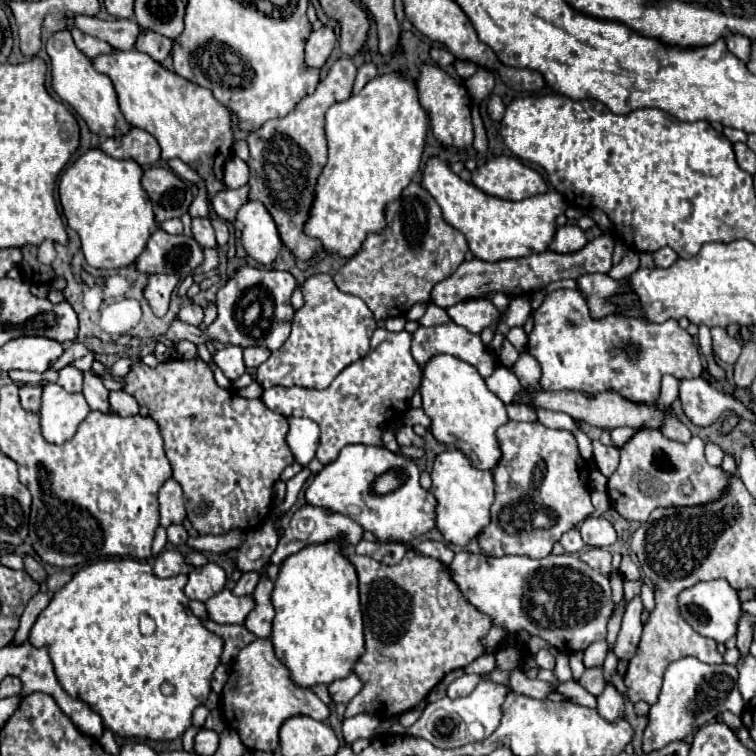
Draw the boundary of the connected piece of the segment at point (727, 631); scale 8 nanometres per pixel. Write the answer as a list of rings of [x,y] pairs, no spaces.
[[[724,578],[710,580],[710,582],[700,582],[680,594],[680,612],[696,632],[700,632],[706,638],[712,638],[716,642],[726,642],[738,632],[738,622],[744,616],[738,590],[734,590]]]

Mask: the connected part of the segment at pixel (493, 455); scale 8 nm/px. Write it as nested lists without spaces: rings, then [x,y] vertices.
[[[448,354],[432,356],[422,368],[420,394],[424,414],[432,420],[432,434],[438,442],[462,450],[474,468],[492,470],[498,464],[500,448],[494,432],[508,422],[508,414],[502,400],[488,390],[472,364]]]

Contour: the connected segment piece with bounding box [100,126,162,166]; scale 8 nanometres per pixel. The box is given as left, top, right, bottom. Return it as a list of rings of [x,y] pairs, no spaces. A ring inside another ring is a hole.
[[[132,126],[124,136],[106,138],[106,142],[102,142],[100,148],[112,158],[132,158],[140,166],[158,164],[162,160],[156,138],[150,132],[136,126]]]

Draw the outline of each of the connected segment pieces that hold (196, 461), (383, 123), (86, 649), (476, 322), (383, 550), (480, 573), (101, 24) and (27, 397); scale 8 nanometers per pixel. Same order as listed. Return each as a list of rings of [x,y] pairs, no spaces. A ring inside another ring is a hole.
[[[166,360],[156,368],[136,362],[122,378],[124,390],[132,394],[140,406],[146,406],[150,416],[160,424],[166,456],[174,468],[174,480],[184,490],[188,520],[200,536],[224,534],[228,530],[252,530],[264,524],[272,510],[272,486],[280,478],[282,470],[294,462],[294,456],[286,444],[288,418],[266,408],[262,398],[248,400],[238,396],[230,388],[220,388],[214,380],[210,366],[198,360]]]
[[[398,74],[376,76],[360,94],[334,104],[326,112],[328,162],[318,176],[304,234],[318,238],[328,254],[352,258],[368,234],[386,228],[386,206],[420,170],[428,114],[418,102],[416,86]]]
[[[118,558],[118,560],[100,560],[94,564],[88,564],[84,568],[80,568],[74,578],[60,588],[54,598],[50,600],[50,604],[40,612],[34,628],[30,630],[30,642],[34,646],[48,646],[48,654],[52,658],[56,676],[60,686],[72,696],[72,698],[80,698],[84,702],[90,704],[90,708],[102,716],[104,726],[110,728],[114,734],[118,736],[126,736],[126,738],[150,738],[150,740],[176,740],[178,736],[182,736],[190,726],[192,726],[192,712],[196,706],[204,704],[208,700],[210,694],[210,680],[212,680],[212,672],[216,670],[216,666],[220,664],[220,654],[224,648],[224,640],[220,636],[216,636],[214,632],[206,630],[204,624],[200,622],[200,618],[196,618],[188,606],[188,598],[184,594],[184,586],[188,582],[186,574],[174,576],[174,578],[158,578],[152,572],[152,564],[146,560],[134,560],[134,558]]]
[[[474,298],[464,300],[460,304],[454,304],[446,310],[458,326],[464,326],[468,332],[480,334],[484,328],[490,328],[500,322],[502,312],[486,298]]]
[[[362,540],[356,546],[356,554],[370,556],[370,558],[382,562],[382,564],[388,564],[388,566],[398,564],[406,550],[408,550],[406,544],[374,544],[374,542],[368,542],[368,540]]]
[[[458,552],[448,566],[452,580],[462,590],[464,598],[490,616],[492,624],[498,628],[504,628],[508,632],[504,646],[494,654],[496,656],[496,668],[488,674],[482,674],[482,680],[496,682],[496,684],[508,684],[510,674],[518,670],[526,658],[526,646],[518,640],[520,632],[528,632],[532,636],[540,636],[548,640],[552,646],[556,646],[564,654],[574,654],[578,650],[586,650],[588,644],[596,640],[606,638],[606,624],[610,618],[610,612],[614,608],[612,594],[610,594],[610,582],[604,574],[592,570],[588,564],[584,564],[576,554],[548,554],[546,558],[534,560],[528,556],[486,556],[486,554],[472,554],[472,552]]]
[[[74,14],[72,20],[74,20],[74,28],[78,28],[80,32],[106,40],[118,50],[134,48],[136,36],[140,34],[140,26],[134,20],[106,22],[100,18],[90,18],[90,16],[80,16],[80,14]]]
[[[24,384],[20,386],[20,404],[24,410],[28,412],[38,412],[40,410],[40,392],[42,386],[32,386],[32,384]]]

